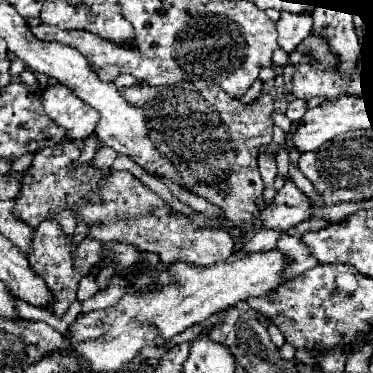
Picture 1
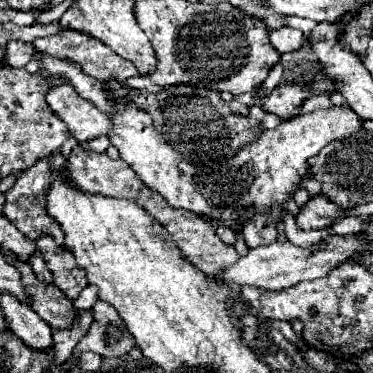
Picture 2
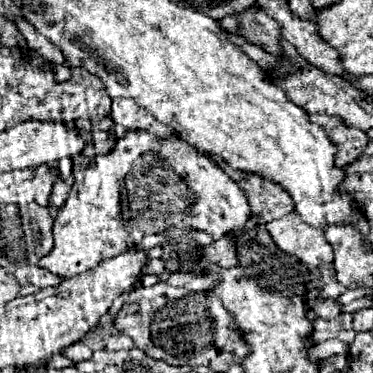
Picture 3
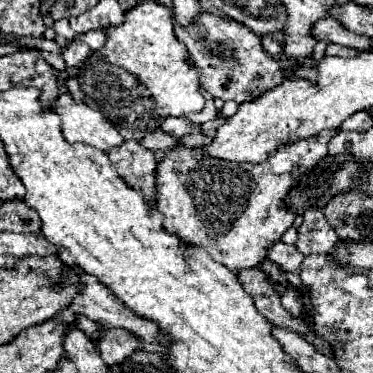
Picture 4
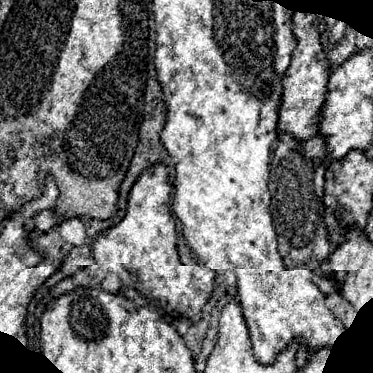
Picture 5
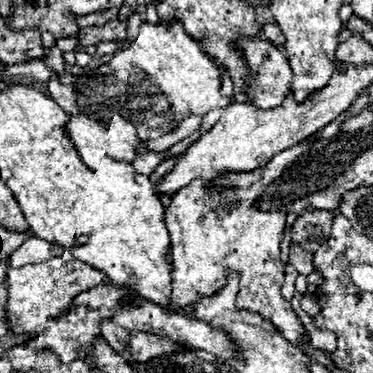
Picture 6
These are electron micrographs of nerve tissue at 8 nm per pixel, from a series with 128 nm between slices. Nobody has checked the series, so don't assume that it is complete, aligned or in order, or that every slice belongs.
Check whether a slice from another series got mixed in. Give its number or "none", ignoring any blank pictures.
5

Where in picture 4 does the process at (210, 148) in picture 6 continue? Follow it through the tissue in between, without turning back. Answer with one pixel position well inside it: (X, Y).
(293, 111)

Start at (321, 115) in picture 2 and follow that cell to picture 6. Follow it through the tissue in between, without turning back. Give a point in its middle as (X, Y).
(214, 226)

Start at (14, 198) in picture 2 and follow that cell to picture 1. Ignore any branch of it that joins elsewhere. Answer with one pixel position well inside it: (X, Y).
(118, 207)

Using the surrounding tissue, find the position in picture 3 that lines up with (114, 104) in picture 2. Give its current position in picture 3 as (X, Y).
(271, 256)

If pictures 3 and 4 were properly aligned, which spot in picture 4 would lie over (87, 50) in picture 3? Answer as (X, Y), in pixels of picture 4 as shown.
(263, 337)

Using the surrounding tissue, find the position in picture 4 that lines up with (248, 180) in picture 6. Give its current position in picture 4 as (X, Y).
(244, 190)

